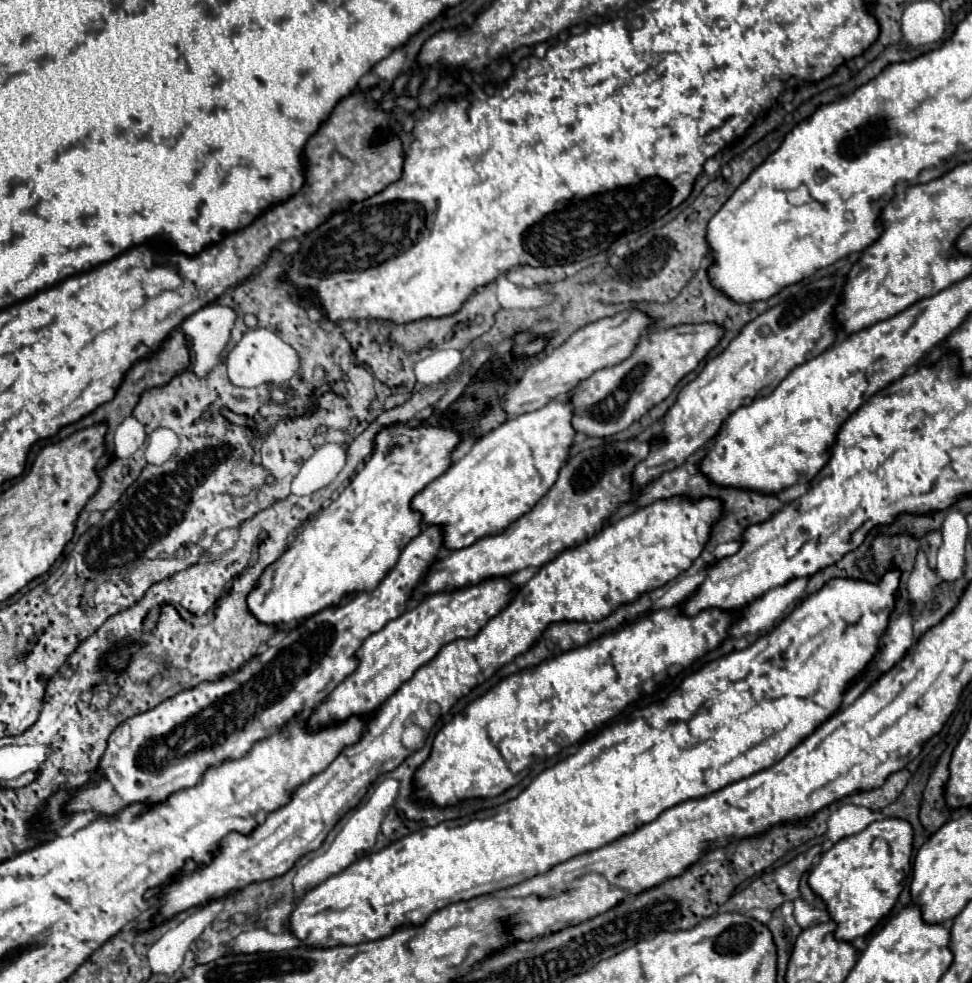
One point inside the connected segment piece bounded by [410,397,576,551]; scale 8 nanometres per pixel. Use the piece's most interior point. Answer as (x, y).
(506, 471)

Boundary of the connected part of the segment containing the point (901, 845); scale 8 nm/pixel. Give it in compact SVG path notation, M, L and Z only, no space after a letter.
M878 819L864 831L836 841L810 871L810 889L826 903L830 919L836 923L834 937L852 941L868 935L894 907L912 863L912 827L904 819Z

